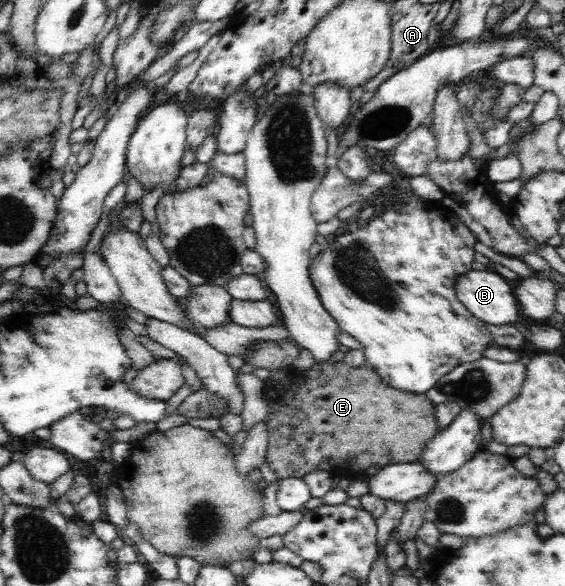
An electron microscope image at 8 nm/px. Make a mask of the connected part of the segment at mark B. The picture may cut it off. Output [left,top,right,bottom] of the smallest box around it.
[455,270,517,325]

